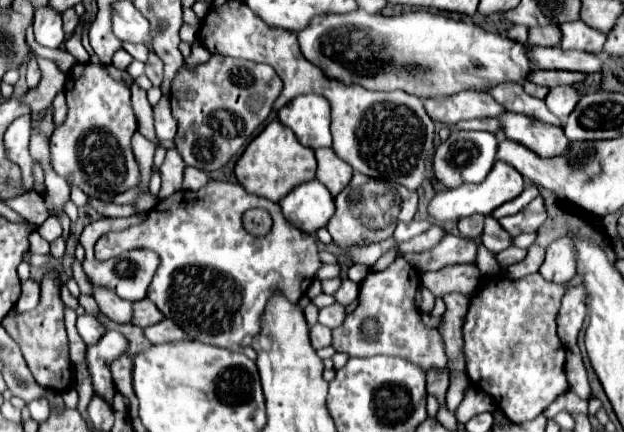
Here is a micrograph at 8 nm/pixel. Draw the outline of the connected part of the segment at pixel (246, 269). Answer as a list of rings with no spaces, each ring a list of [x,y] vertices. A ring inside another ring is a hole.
[[[209,180],[203,188],[195,192],[179,190],[169,198],[159,200],[159,204],[151,212],[147,212],[147,218],[141,224],[119,232],[103,234],[95,244],[95,256],[99,260],[107,260],[131,248],[153,248],[161,256],[161,264],[157,268],[157,274],[153,276],[147,298],[151,298],[157,304],[157,308],[167,318],[175,320],[193,340],[229,348],[235,352],[239,352],[243,346],[251,346],[253,336],[259,332],[263,308],[273,290],[279,288],[291,302],[297,302],[303,296],[303,292],[311,286],[317,270],[321,268],[317,240],[289,224],[283,218],[279,204],[261,196],[247,194],[245,188],[239,184],[219,180]],[[249,208],[265,208],[267,212],[271,212],[273,230],[267,236],[255,238],[245,232],[241,216]]]

